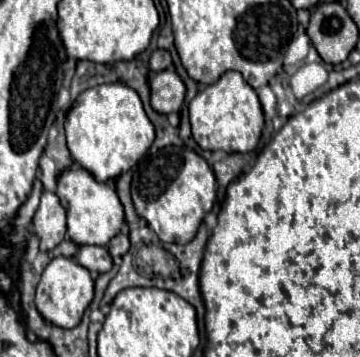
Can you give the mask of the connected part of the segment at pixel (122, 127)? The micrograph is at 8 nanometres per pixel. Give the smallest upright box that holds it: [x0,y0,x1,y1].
[65,82,155,184]

